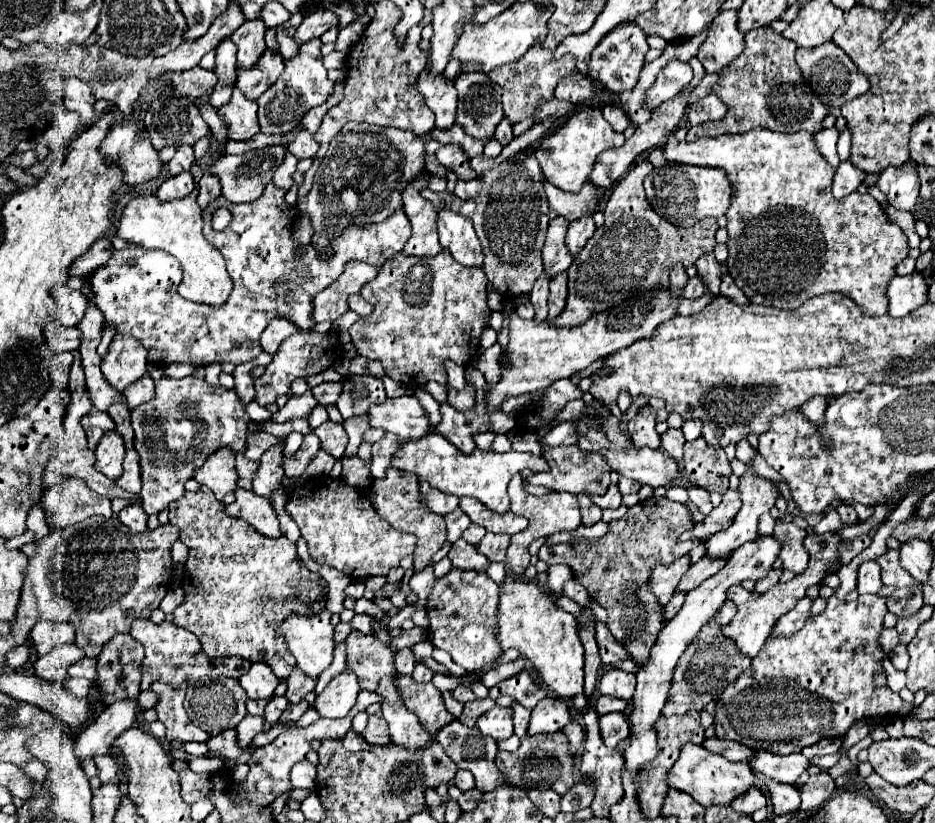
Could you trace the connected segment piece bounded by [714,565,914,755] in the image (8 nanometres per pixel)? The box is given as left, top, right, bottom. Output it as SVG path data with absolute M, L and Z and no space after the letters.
M842 565L838 573L842 585L828 599L828 607L822 615L810 617L806 625L790 637L768 637L760 653L752 659L750 667L724 689L724 693L716 701L716 717L714 717L716 737L738 741L754 751L770 749L776 755L790 755L804 749L806 745L804 737L808 737L808 745L814 745L824 737L842 737L850 729L850 725L860 719L874 719L888 715L906 717L914 709L912 703L904 703L900 695L892 693L888 687L876 689L872 685L874 671L882 669L882 651L878 637L880 631L884 629L882 621L886 615L886 597L860 595L856 601L846 603L844 595L854 591L856 585L856 579L854 575L850 575L850 571L852 571L850 565L846 567Z

